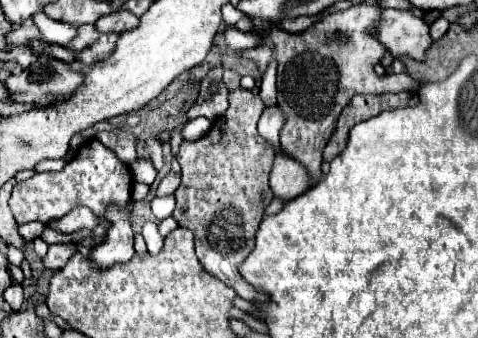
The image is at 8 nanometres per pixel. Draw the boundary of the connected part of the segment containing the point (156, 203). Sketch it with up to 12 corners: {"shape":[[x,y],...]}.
{"shape":[[174,194],[152,200],[152,212],[158,220],[174,212]]}

